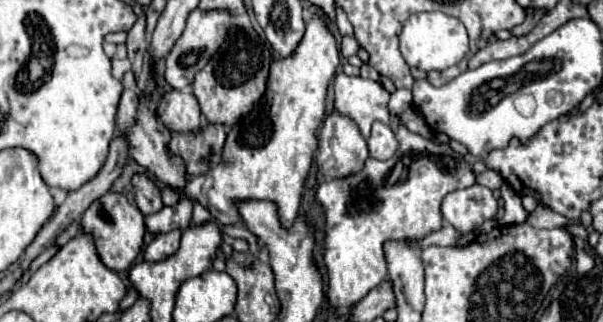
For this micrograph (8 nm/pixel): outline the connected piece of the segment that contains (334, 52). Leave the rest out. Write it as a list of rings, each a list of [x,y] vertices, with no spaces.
[[[314,16],[310,22],[306,22],[306,34],[304,34],[300,46],[296,48],[294,56],[276,58],[272,62],[268,88],[266,88],[264,98],[258,102],[258,106],[248,116],[244,116],[228,132],[226,144],[224,144],[224,150],[222,150],[224,162],[212,166],[206,174],[190,178],[190,182],[186,182],[186,186],[182,190],[174,190],[172,186],[164,186],[162,188],[164,204],[174,206],[182,196],[188,196],[188,198],[200,202],[204,208],[208,208],[210,214],[218,222],[222,222],[224,226],[234,226],[236,222],[242,222],[242,216],[238,214],[238,206],[234,206],[234,202],[268,200],[268,202],[274,202],[278,206],[278,218],[280,218],[282,226],[290,228],[294,224],[296,216],[298,216],[300,196],[302,196],[304,180],[306,180],[310,164],[312,164],[312,154],[318,148],[316,130],[322,124],[324,114],[326,114],[324,98],[326,98],[328,82],[334,76],[334,70],[336,70],[338,62],[340,62],[340,56],[338,56],[338,46],[336,46],[334,36],[328,32],[322,18]]]

